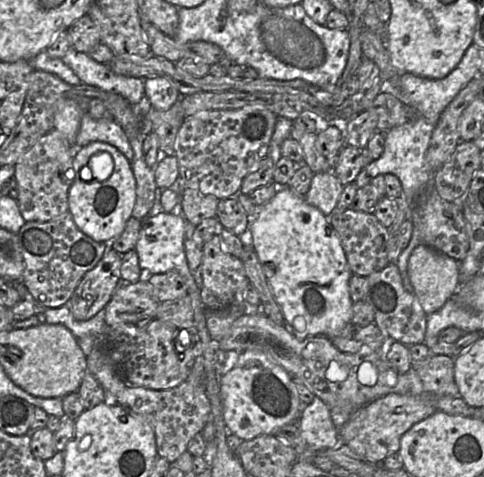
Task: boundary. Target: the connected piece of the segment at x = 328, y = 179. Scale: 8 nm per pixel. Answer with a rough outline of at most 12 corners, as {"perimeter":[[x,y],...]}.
{"perimeter":[[332,170],[314,173],[304,199],[333,214],[344,187]]}

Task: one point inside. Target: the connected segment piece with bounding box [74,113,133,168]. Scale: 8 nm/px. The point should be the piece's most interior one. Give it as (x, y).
(106, 130)

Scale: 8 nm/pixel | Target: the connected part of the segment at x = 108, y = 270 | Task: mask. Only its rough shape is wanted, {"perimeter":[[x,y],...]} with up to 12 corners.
{"perimeter":[[106,245],[67,303],[75,319],[105,308],[122,283],[122,255]]}

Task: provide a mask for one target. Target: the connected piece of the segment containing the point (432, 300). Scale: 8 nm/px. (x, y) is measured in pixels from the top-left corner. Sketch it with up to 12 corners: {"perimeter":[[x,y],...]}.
{"perimeter":[[420,244],[413,294],[429,315],[458,290],[459,262]]}

